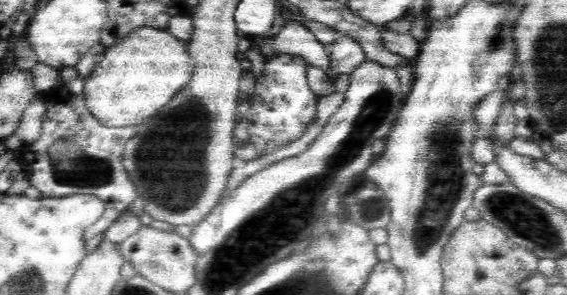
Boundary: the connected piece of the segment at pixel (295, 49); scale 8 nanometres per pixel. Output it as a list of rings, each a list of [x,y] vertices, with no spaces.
[[[287,20],[278,35],[261,43],[260,51],[264,59],[273,59],[275,55],[297,55],[323,71],[330,66],[325,44],[318,41],[301,20]]]

